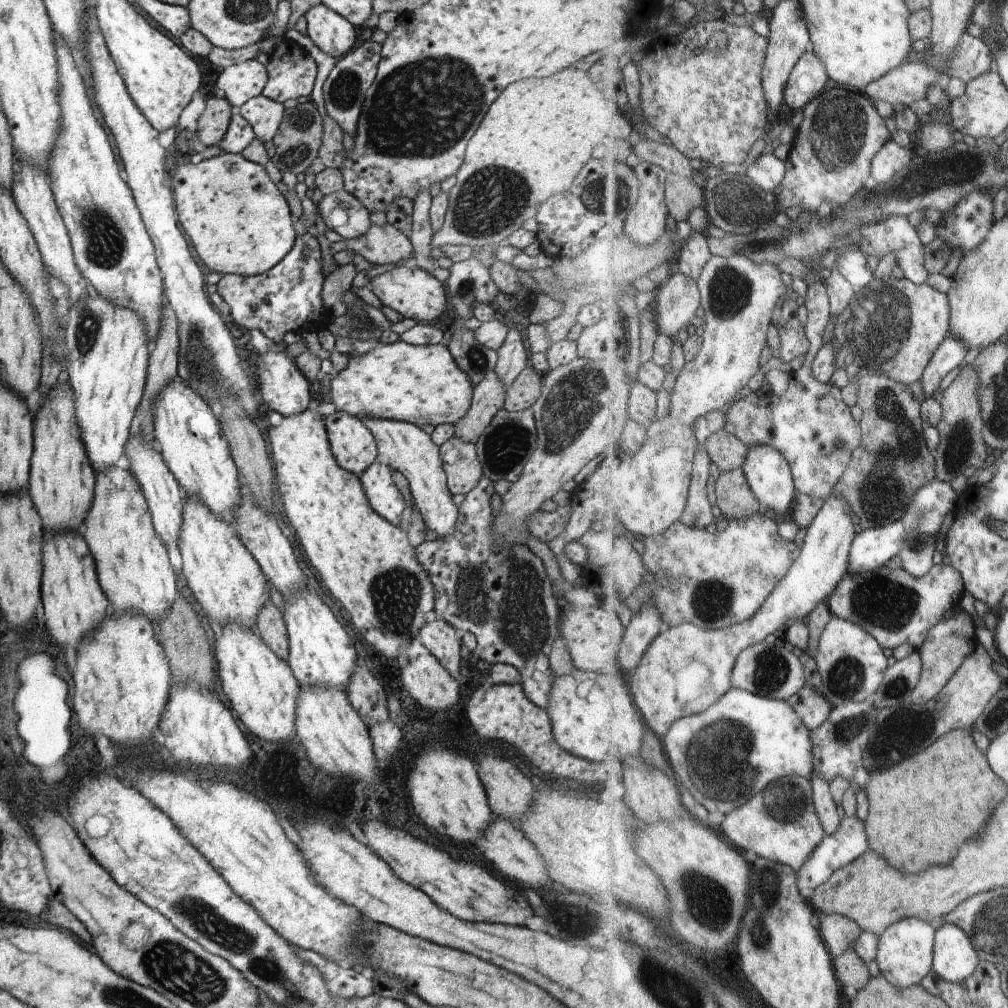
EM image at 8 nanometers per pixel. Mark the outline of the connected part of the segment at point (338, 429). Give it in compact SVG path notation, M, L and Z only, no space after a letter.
M336 411L325 420L336 463L358 479L379 458L377 445L362 420Z

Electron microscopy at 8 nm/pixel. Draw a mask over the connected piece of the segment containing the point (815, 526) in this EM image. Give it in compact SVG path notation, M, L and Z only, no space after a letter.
M842 494L827 499L826 506L808 529L802 556L754 618L724 630L707 630L695 623L684 623L671 627L652 644L644 662L629 679L640 708L644 708L657 734L665 738L680 718L704 713L722 700L735 688L733 677L744 650L766 641L794 618L807 620L808 614L818 604L826 603L850 574L851 554L859 535L852 511L857 513Z

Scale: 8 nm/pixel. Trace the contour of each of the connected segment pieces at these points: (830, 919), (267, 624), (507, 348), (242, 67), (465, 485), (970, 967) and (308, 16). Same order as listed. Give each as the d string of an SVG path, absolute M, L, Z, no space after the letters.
M844 914L821 915L823 936L835 958L857 947L865 930L852 918Z
M272 601L258 614L256 631L266 642L266 646L282 660L289 657L288 631L282 613L276 608Z
M510 324L508 334L497 350L495 364L496 376L502 380L504 386L509 387L517 376L526 368L528 354L522 343L522 337L516 325Z
M257 59L224 68L215 90L222 90L224 97L235 109L248 103L248 100L263 95L268 83L267 69Z
M452 436L439 446L442 470L446 474L448 490L455 494L466 494L476 488L483 470L478 462L475 444Z
M953 923L939 925L935 970L948 981L964 981L976 975L980 962L978 950L969 933Z
M323 3L312 6L304 15L307 36L326 54L338 60L352 50L356 41L354 26Z

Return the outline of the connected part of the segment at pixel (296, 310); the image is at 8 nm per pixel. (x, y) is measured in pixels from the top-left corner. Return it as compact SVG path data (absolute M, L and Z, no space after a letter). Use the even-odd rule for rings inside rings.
M304 233L298 235L295 244L288 255L272 269L257 276L242 277L239 275L225 275L218 282L218 295L224 299L224 302L230 307L230 314L234 321L246 330L260 330L262 334L273 340L274 343L283 343L284 336L288 332L301 333L307 331L307 334L315 334L324 331L332 322L333 315L330 310L324 306L322 299L323 288L326 284L323 275L322 252L320 244L314 233ZM304 246L310 248L308 259L302 258Z

